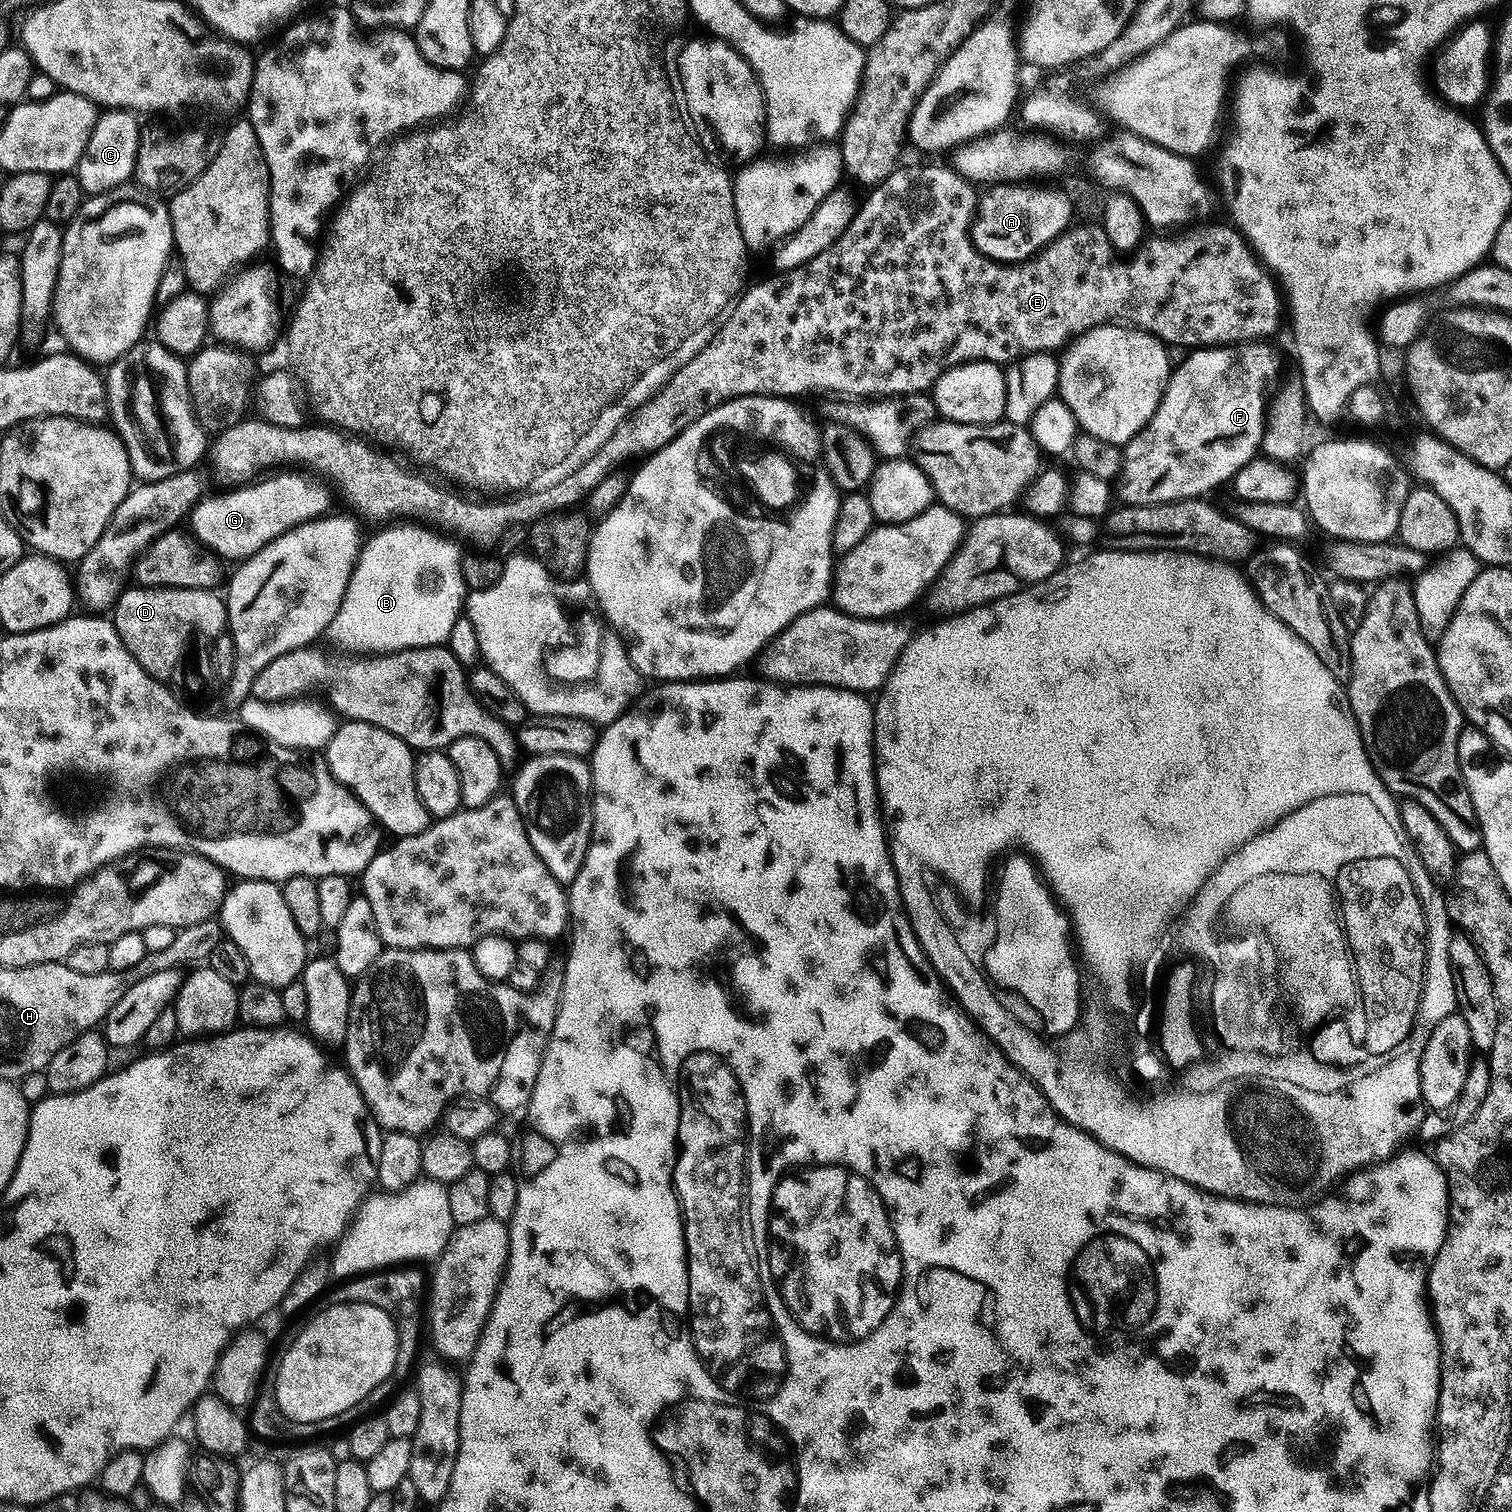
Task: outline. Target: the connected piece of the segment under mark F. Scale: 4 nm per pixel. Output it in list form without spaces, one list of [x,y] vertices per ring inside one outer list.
[[[1257,338],[1255,340],[1245,340],[1244,343],[1197,348],[1189,351],[1185,355],[1188,357],[1181,364],[1177,363],[1173,367],[1172,375],[1169,376],[1168,384],[1164,388],[1164,397],[1160,399],[1158,410],[1152,415],[1146,427],[1133,440],[1123,445],[1124,469],[1118,477],[1118,485],[1120,484],[1120,494],[1118,490],[1118,496],[1121,496],[1121,501],[1124,504],[1129,504],[1132,500],[1155,500],[1157,504],[1161,504],[1171,500],[1191,500],[1203,497],[1208,494],[1204,492],[1210,491],[1211,488],[1216,488],[1219,484],[1227,485],[1236,472],[1242,470],[1242,466],[1246,466],[1250,461],[1257,459],[1265,429],[1266,403],[1264,404],[1264,395],[1268,392],[1268,383],[1275,378],[1276,371],[1280,368],[1280,356],[1268,344],[1271,343]]]

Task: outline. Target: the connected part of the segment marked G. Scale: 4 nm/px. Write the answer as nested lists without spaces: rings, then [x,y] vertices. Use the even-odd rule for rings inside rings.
[[[280,471],[284,472],[277,476],[268,476],[257,484],[244,482],[241,483],[244,484],[241,488],[232,488],[229,492],[218,493],[217,496],[205,495],[190,512],[191,535],[197,541],[200,539],[205,544],[203,547],[213,557],[221,556],[224,560],[243,562],[265,548],[274,538],[329,511],[326,485],[319,484],[300,472]]]

